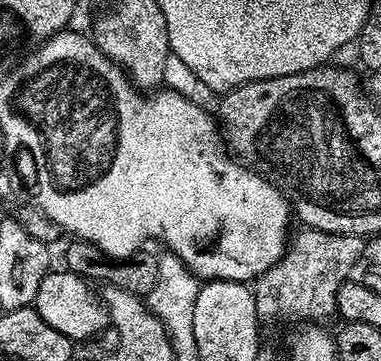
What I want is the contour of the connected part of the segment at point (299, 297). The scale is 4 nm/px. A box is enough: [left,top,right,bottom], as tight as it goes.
[253,229,364,324]

